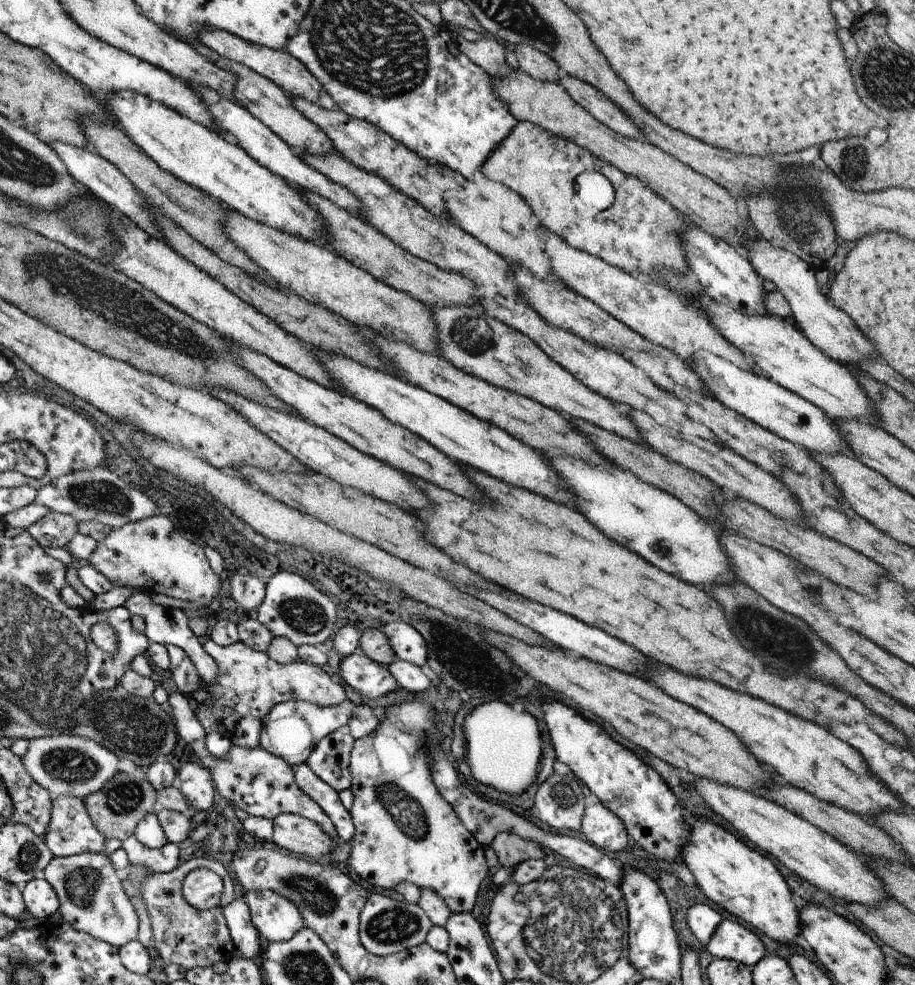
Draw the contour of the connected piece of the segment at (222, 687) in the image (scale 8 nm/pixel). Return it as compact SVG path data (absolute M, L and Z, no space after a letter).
M205 638L202 643L204 650L218 666L218 676L214 678L214 684L201 682L196 692L185 694L185 697L194 716L208 734L218 732L231 737L236 730L236 724L244 716L262 720L276 704L290 699L308 701L323 707L333 707L347 699L344 688L316 664L300 660L280 664L268 657L266 652L252 650L241 641L222 646L210 638Z

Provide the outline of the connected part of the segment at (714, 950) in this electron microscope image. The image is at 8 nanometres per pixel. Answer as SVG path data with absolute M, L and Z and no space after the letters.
M722 919L710 936L706 948L718 959L734 960L746 967L754 967L768 953L762 940L734 920Z

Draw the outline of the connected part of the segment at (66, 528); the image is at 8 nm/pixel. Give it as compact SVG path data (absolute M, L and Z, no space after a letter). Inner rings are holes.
M50 513L27 530L44 548L67 548L78 533L79 521L68 514Z

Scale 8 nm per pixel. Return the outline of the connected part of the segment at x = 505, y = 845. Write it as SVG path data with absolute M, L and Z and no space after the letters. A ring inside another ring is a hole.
M499 832L491 842L500 866L514 867L532 859L544 859L544 847L537 842L524 840L513 832Z

